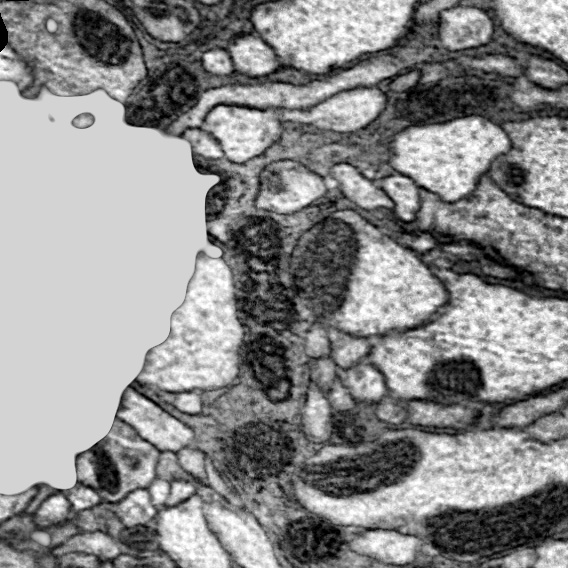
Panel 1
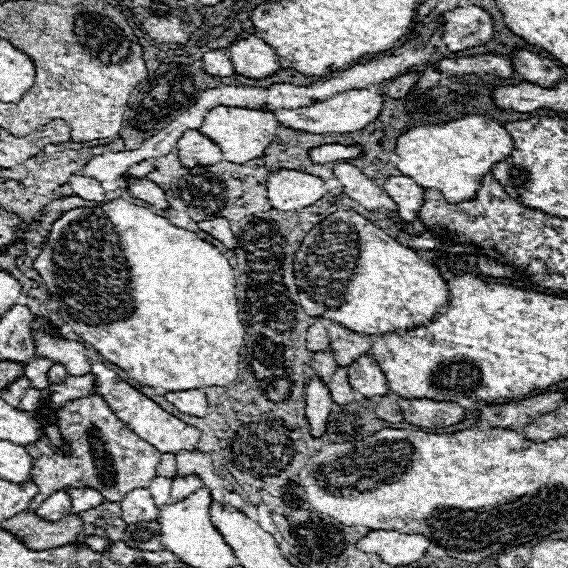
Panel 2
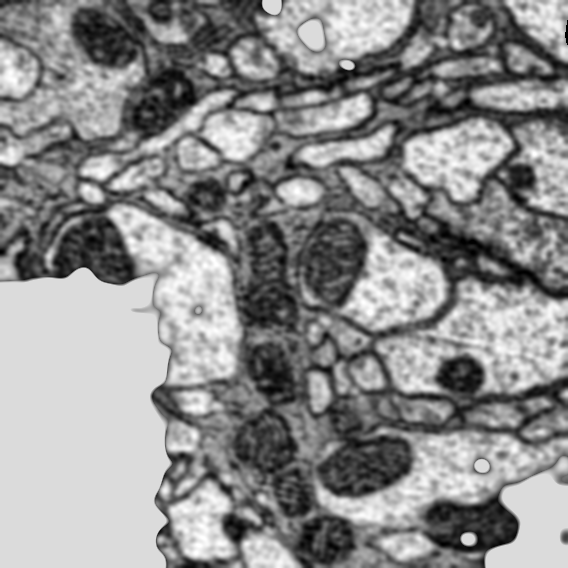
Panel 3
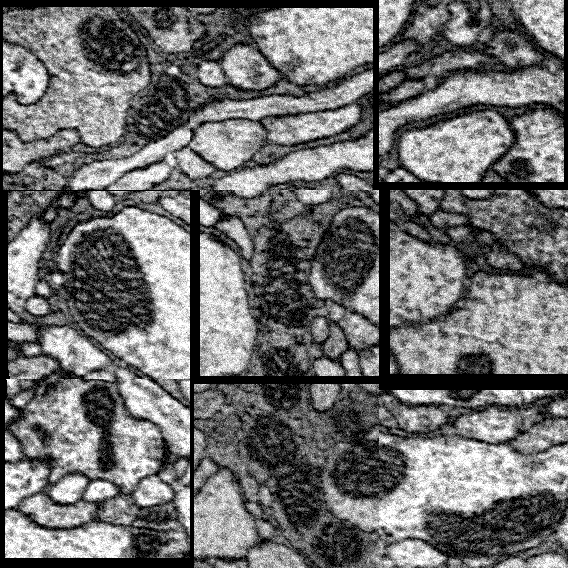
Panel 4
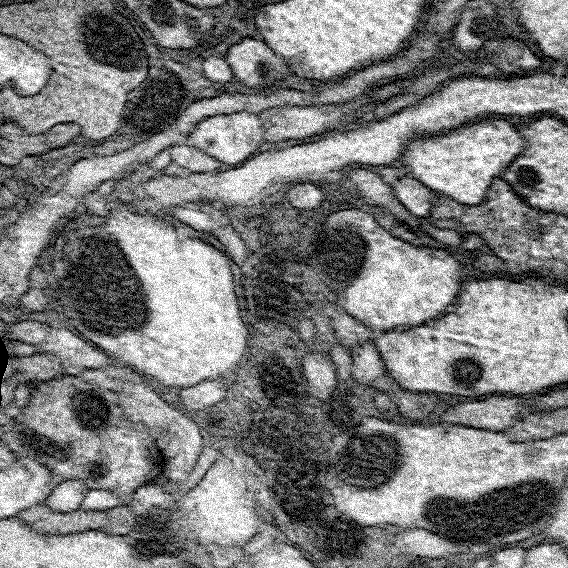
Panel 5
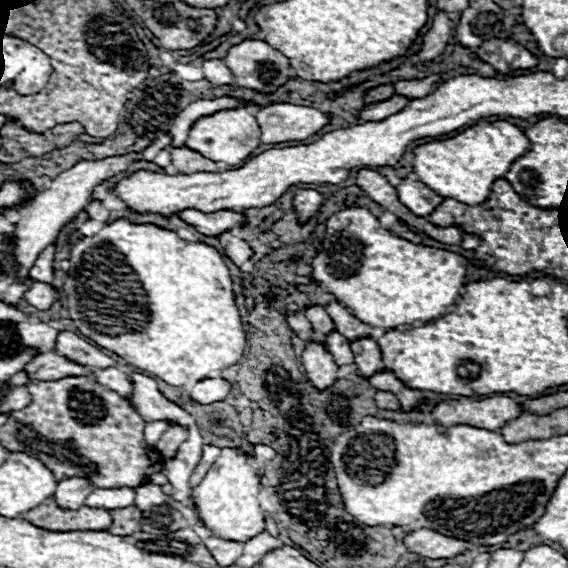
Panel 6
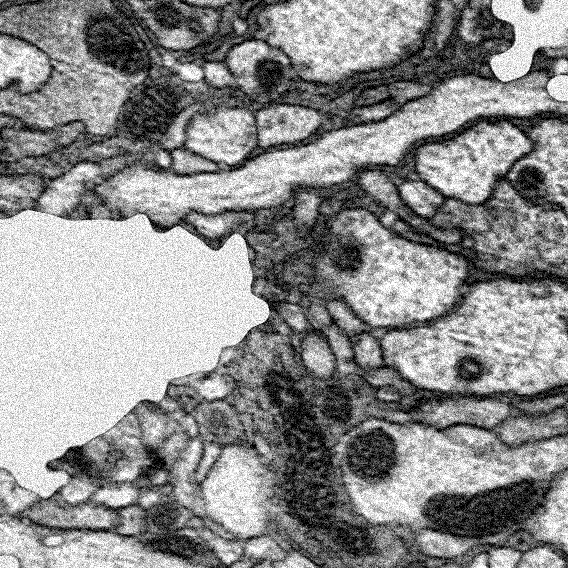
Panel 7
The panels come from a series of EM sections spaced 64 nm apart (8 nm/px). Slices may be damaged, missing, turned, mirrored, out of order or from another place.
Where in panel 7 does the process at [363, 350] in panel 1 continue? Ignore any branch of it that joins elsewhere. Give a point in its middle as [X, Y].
[343, 316]

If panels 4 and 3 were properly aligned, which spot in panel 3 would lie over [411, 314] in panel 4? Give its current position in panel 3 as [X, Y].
[400, 319]

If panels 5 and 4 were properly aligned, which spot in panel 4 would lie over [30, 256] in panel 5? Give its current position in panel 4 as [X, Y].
[38, 257]

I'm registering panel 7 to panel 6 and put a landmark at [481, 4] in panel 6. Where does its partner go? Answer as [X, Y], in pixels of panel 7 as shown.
[481, 4]

